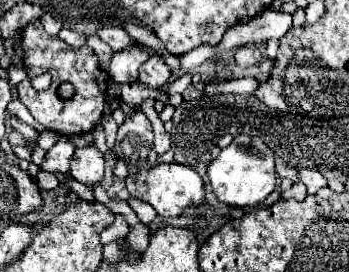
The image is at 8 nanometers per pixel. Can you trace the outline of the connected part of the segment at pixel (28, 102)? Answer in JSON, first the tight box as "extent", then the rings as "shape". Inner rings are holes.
{"extent":[17,20,109,136],"shape":[[[35,20],[35,22],[31,22],[23,28],[21,50],[25,54],[23,66],[29,74],[29,78],[25,78],[17,86],[17,92],[19,92],[19,100],[29,108],[31,116],[39,124],[43,124],[47,130],[51,130],[55,134],[61,134],[61,136],[75,136],[75,134],[91,132],[103,116],[107,88],[109,88],[109,74],[101,70],[95,52],[89,46],[73,48],[73,46],[65,44],[59,36],[49,36],[41,28],[39,20]],[[45,72],[51,74],[51,86],[43,92],[33,90],[31,78],[41,76]],[[63,82],[71,82],[75,86],[75,96],[71,100],[65,100],[65,102],[57,96],[57,88]]]}

